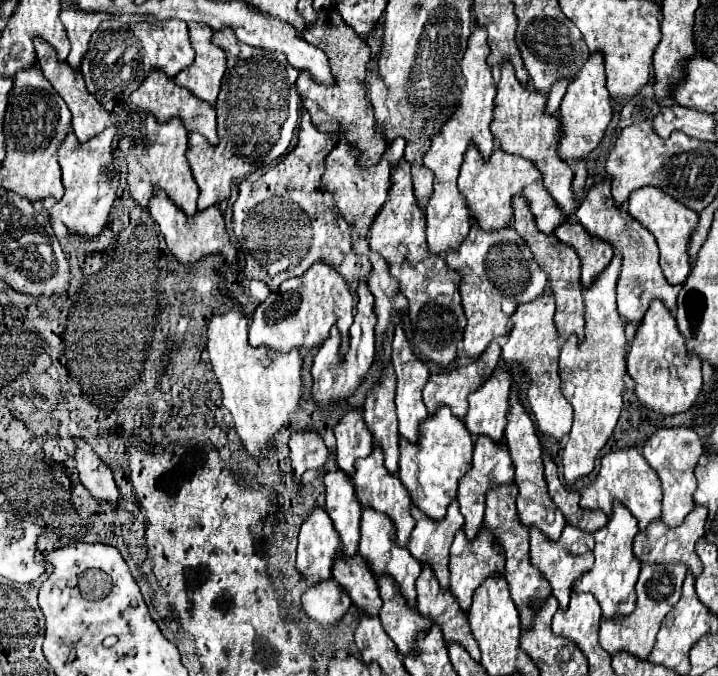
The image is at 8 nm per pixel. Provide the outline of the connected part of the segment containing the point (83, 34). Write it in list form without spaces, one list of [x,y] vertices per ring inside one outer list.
[[[76,6],[62,8],[60,20],[64,22],[68,38],[70,38],[70,44],[72,44],[72,50],[70,50],[66,60],[68,60],[68,64],[72,68],[80,68],[80,60],[84,58],[84,54],[88,50],[88,42],[90,42],[92,32],[98,28],[98,24],[102,20],[110,20],[110,18],[112,18],[110,14],[84,12],[84,10],[76,8]]]

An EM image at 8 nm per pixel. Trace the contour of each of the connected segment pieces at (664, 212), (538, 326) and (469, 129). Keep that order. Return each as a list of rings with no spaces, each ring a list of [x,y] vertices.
[[[644,186],[640,190],[634,190],[628,198],[628,212],[632,218],[636,218],[644,228],[648,228],[658,244],[660,250],[660,268],[670,284],[682,284],[686,276],[690,274],[690,262],[688,262],[688,238],[698,222],[698,214],[682,206],[680,202],[674,202],[672,196],[668,196],[664,190],[656,190],[652,186]]]
[[[544,292],[540,298],[520,304],[512,314],[514,328],[510,332],[508,342],[502,348],[502,358],[508,364],[522,364],[532,380],[528,388],[528,400],[538,424],[538,430],[562,442],[562,436],[570,432],[572,426],[572,406],[560,394],[560,376],[558,376],[558,354],[560,354],[560,336],[556,334],[554,326],[554,312],[556,302],[552,292]]]
[[[476,26],[474,32],[470,34],[468,48],[460,62],[460,70],[464,76],[464,86],[460,86],[460,102],[456,104],[454,114],[444,122],[444,126],[440,126],[440,130],[432,134],[432,146],[424,154],[424,166],[428,166],[434,172],[434,192],[426,206],[426,222],[428,222],[426,236],[428,236],[430,252],[440,256],[446,256],[448,250],[458,250],[460,242],[468,236],[468,230],[470,230],[468,206],[464,206],[464,198],[460,198],[460,190],[456,186],[464,152],[470,146],[470,142],[474,142],[486,158],[492,152],[494,140],[490,134],[490,122],[492,122],[492,110],[494,110],[496,84],[492,78],[492,70],[486,62],[488,58],[486,38],[488,38],[488,32],[480,26]]]

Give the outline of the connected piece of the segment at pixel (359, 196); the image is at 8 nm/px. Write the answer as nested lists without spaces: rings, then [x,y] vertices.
[[[398,136],[392,142],[386,144],[386,152],[382,154],[380,162],[376,166],[370,166],[368,170],[358,166],[358,150],[352,150],[352,146],[348,146],[348,142],[344,142],[344,138],[340,138],[338,146],[328,154],[326,158],[326,172],[322,176],[322,184],[328,192],[334,194],[334,204],[338,206],[340,214],[356,226],[360,238],[366,238],[372,226],[372,218],[378,214],[380,206],[386,202],[388,196],[388,188],[392,186],[392,174],[396,168],[396,162],[404,156],[404,138]]]

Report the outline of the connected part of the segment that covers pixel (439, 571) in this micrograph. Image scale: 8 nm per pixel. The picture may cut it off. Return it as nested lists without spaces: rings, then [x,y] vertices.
[[[454,500],[448,506],[446,518],[440,522],[432,522],[432,518],[424,518],[416,506],[412,506],[412,516],[416,520],[416,526],[410,534],[408,550],[414,558],[422,560],[424,564],[430,564],[440,586],[448,588],[448,558],[450,558],[450,546],[454,540],[456,530],[464,526],[464,516],[460,514],[460,506]]]

